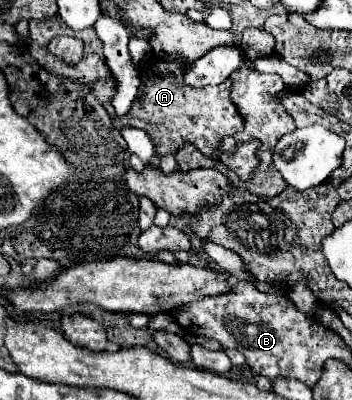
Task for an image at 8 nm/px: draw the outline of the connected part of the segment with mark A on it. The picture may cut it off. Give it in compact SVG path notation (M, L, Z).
M174 59L172 61L172 75L170 71L146 71L140 73L140 97L132 103L130 111L124 117L114 117L112 123L118 131L124 127L138 127L146 129L152 141L156 143L156 157L166 155L172 149L180 149L186 141L194 143L194 147L209 157L218 158L224 165L233 170L238 176L247 181L251 178L253 171L259 165L256 155L261 146L259 140L251 140L238 146L234 154L226 154L219 150L222 137L234 135L238 131L244 131L242 117L232 115L234 105L230 101L230 79L226 79L220 85L214 87L188 87L184 85L184 61Z

